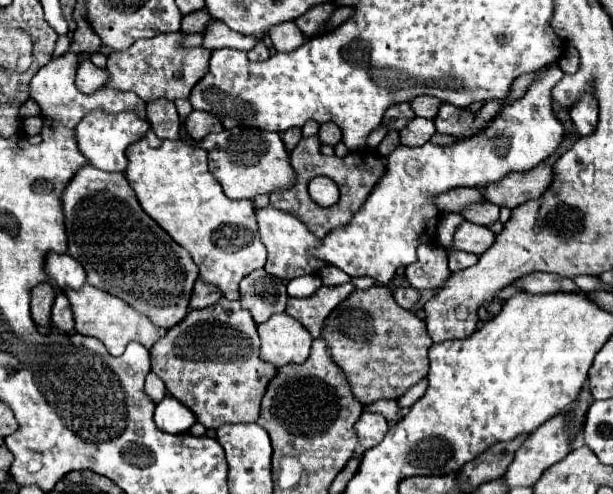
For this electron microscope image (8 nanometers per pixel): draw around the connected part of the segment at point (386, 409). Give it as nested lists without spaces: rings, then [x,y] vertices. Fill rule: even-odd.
[[[378,400],[378,402],[372,402],[368,406],[364,406],[364,412],[378,412],[382,414],[388,422],[396,422],[398,420],[398,406],[394,400]]]

